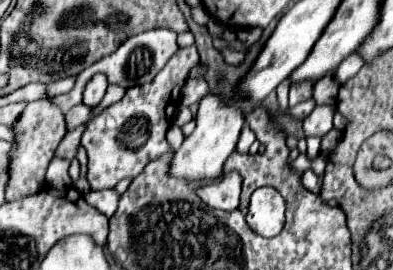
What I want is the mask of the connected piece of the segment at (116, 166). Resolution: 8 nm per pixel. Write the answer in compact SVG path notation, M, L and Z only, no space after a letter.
M195 46L179 48L179 52L165 64L165 68L159 72L159 76L155 76L153 82L129 88L119 104L111 104L87 124L81 142L89 156L87 180L91 190L115 188L117 182L121 182L123 178L139 176L147 162L171 150L165 132L177 112L179 90L183 88L191 68L195 68L197 64L199 54Z

